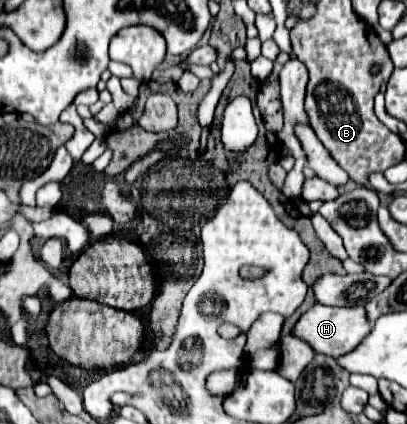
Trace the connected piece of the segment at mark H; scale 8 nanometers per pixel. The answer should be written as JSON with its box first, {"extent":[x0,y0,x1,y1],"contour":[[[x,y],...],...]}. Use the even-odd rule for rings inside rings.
{"extent":[292,303,372,357],"contour":[[[320,303],[310,307],[292,329],[292,333],[308,341],[312,349],[316,349],[318,353],[328,353],[330,357],[342,357],[354,351],[370,331],[372,331],[372,325],[366,317],[364,307],[326,307]]]}

